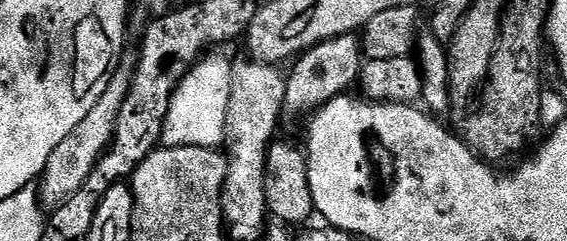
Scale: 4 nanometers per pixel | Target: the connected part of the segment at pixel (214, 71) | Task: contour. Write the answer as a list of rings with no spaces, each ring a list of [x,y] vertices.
[[[221,53],[202,58],[173,95],[165,122],[164,146],[220,148],[221,142],[224,144],[227,139],[232,93],[233,63],[225,60]]]

